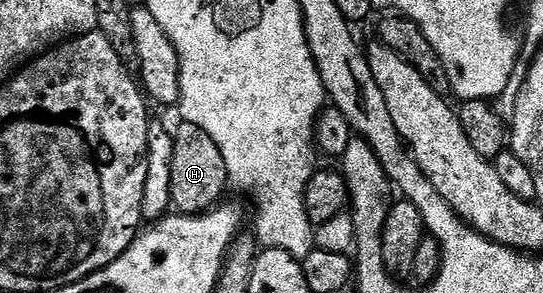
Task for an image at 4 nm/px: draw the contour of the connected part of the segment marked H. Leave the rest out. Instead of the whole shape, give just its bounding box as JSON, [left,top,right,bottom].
[171,121,230,215]

